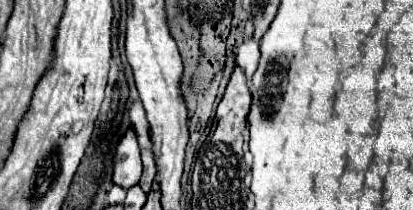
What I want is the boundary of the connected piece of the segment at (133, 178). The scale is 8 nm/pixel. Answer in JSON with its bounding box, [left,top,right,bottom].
[112,129,142,189]

